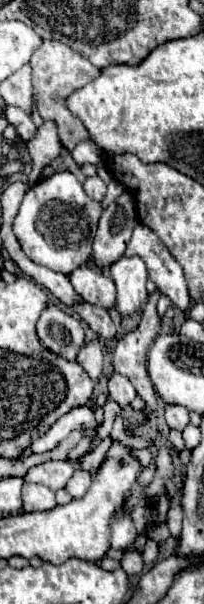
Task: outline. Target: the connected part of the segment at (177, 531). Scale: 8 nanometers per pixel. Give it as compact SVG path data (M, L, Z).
M177 489L177 491L175 491L175 495L173 495L173 499L171 499L169 515L167 515L169 533L171 533L171 537L175 537L175 539L181 535L181 519L183 519L181 505L179 505L179 497L181 497L181 489Z

